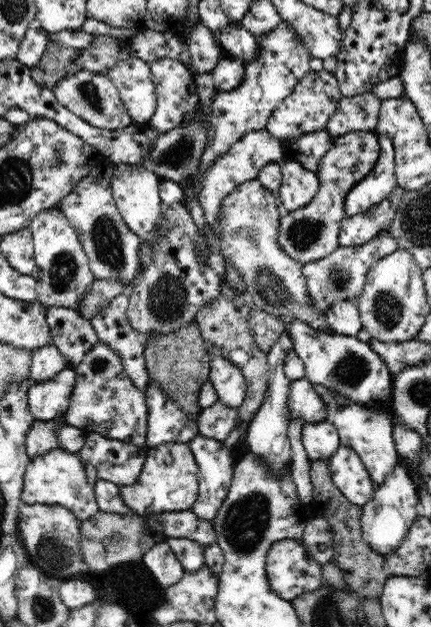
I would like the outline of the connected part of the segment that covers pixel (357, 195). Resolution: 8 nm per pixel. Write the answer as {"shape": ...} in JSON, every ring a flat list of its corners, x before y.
{"shape":[[383,134,379,135,380,157,376,161,376,167,358,181,345,202,346,216,352,217,358,213,364,213,370,207,387,199,397,186,394,161,394,145]]}

